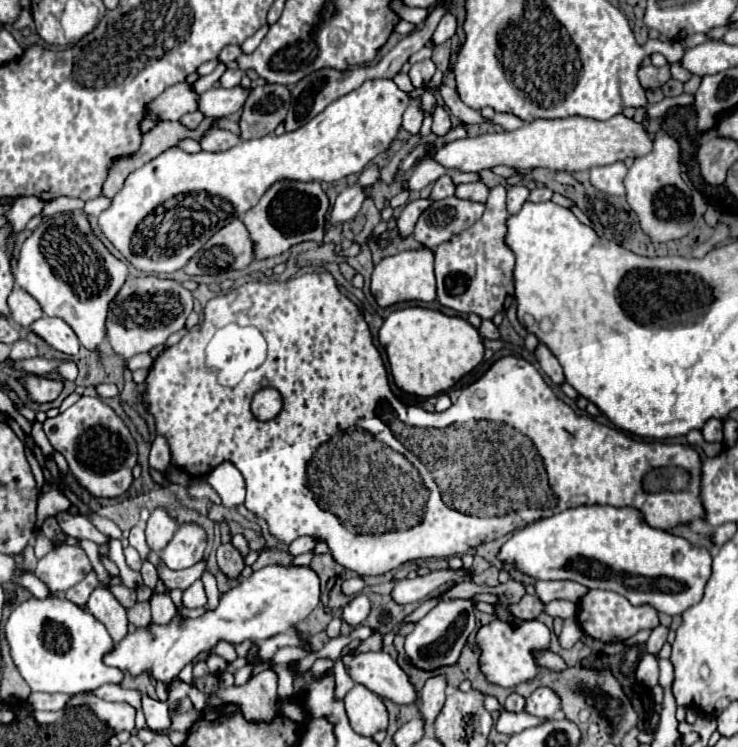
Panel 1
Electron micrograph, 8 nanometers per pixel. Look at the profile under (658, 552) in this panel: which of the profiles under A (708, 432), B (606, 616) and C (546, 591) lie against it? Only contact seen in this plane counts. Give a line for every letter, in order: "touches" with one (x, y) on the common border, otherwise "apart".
A: apart
B: touches (626, 598)
C: touches (566, 579)

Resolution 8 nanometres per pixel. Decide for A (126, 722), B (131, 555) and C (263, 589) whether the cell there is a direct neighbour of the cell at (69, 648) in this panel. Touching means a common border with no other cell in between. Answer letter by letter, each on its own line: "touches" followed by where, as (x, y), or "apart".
A: touches (80, 693)
B: apart
C: touches (107, 664)

